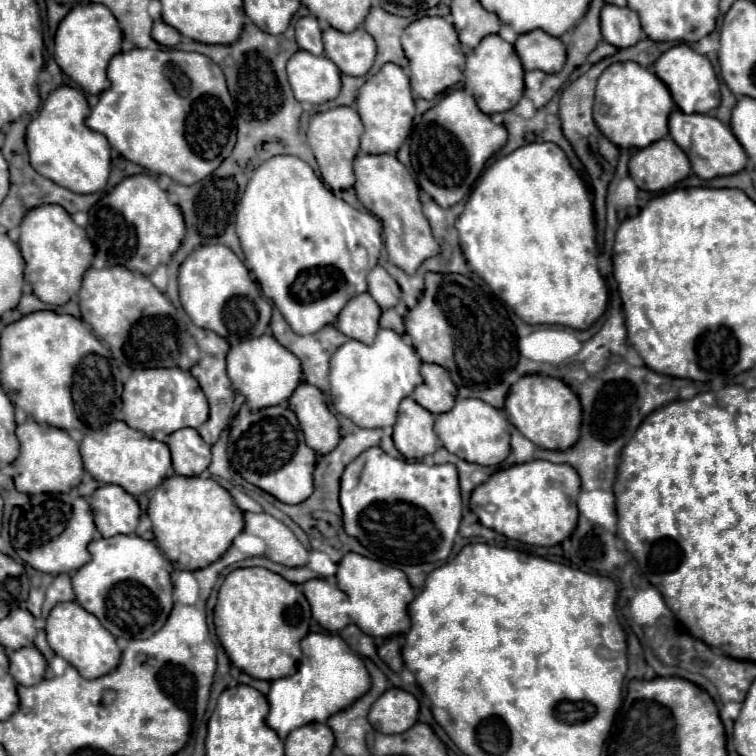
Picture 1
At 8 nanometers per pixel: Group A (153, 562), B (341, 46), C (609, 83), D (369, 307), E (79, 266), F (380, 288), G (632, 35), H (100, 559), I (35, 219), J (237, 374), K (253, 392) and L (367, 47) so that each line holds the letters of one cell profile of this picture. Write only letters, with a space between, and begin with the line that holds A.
A H
B L
C
D
E I
F
G
J K

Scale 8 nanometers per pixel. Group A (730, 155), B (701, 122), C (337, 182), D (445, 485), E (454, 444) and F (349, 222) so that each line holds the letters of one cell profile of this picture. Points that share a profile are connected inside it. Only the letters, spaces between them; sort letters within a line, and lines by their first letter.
A B
C
D
E
F

